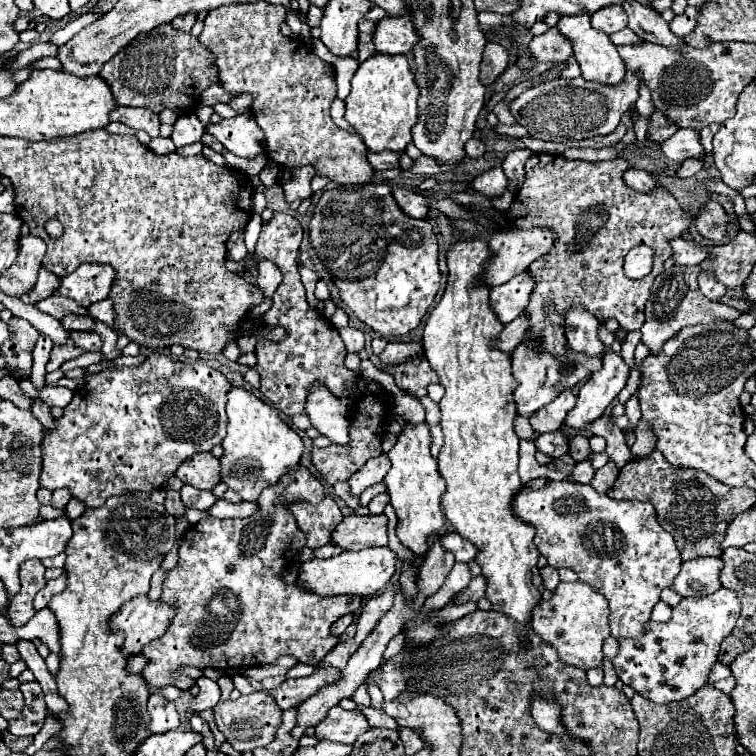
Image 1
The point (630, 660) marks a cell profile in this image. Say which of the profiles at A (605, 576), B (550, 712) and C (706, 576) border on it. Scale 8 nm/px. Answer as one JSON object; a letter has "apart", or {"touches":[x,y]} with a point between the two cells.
{"A":{"touches":[636,636]},"B":"apart","C":{"touches":[703,596]}}

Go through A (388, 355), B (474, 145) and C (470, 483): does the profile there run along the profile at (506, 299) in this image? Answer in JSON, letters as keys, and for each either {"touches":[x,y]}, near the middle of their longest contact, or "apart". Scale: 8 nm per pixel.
{"A":"apart","B":"apart","C":{"touches":[493,309]}}

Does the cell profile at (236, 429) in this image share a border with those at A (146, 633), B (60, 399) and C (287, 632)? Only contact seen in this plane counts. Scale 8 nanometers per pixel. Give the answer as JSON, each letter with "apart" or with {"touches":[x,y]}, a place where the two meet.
{"A":"apart","B":"apart","C":{"touches":[276,483]}}

